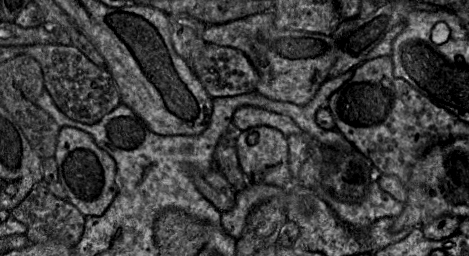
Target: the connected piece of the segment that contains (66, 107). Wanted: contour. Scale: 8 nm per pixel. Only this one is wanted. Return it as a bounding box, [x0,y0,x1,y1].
[21,44,121,124]

